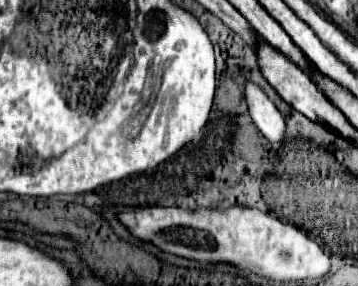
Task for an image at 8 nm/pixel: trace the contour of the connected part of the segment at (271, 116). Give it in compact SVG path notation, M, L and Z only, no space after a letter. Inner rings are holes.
M255 83L245 85L245 97L253 123L259 127L263 137L271 143L283 141L287 123L285 117L279 113L279 109L269 101L269 97Z

